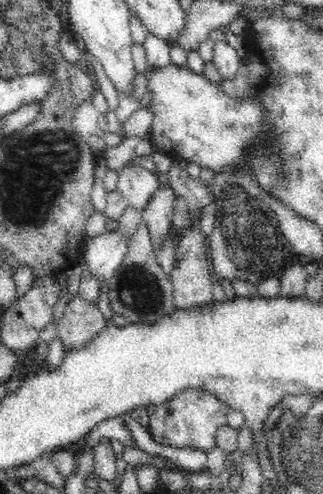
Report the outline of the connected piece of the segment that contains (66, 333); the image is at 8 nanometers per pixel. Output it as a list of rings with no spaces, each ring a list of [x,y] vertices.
[[[76,296],[67,303],[59,324],[58,337],[68,350],[75,350],[91,342],[107,326],[97,303]]]

